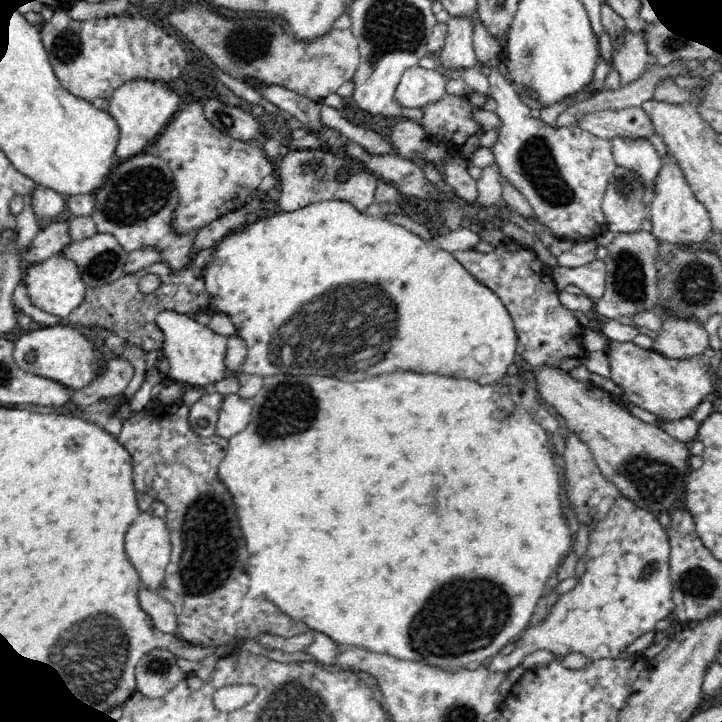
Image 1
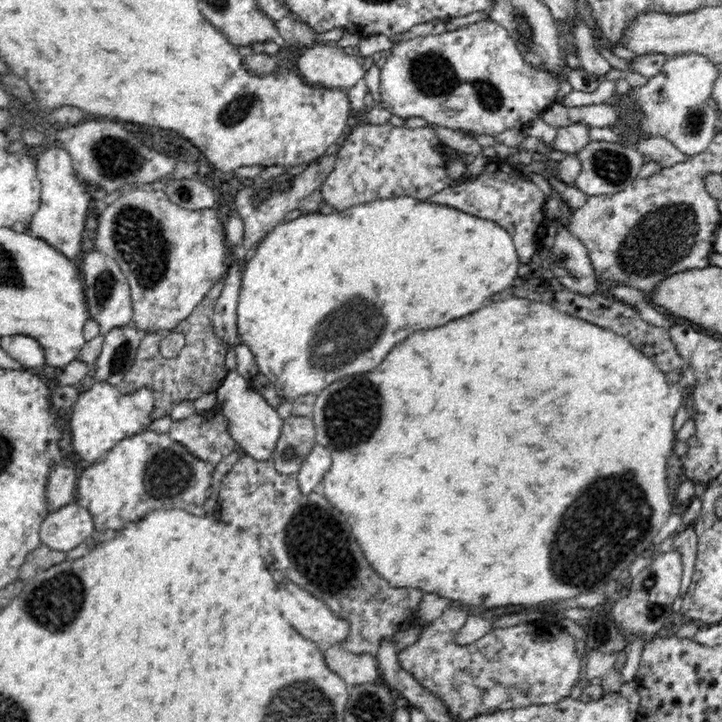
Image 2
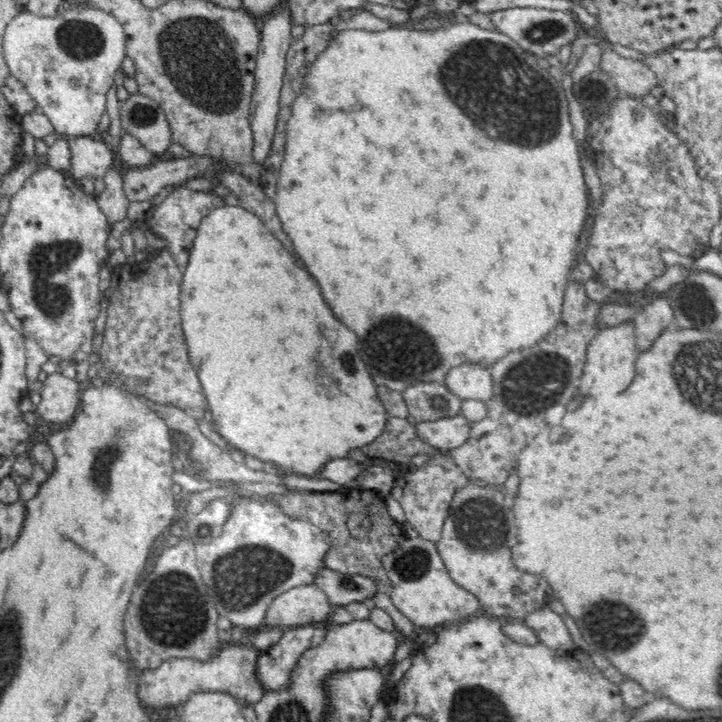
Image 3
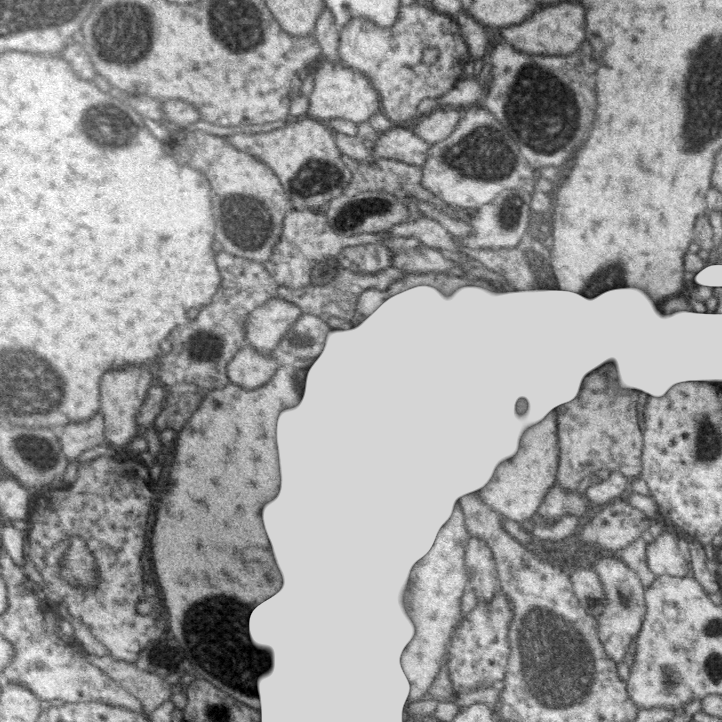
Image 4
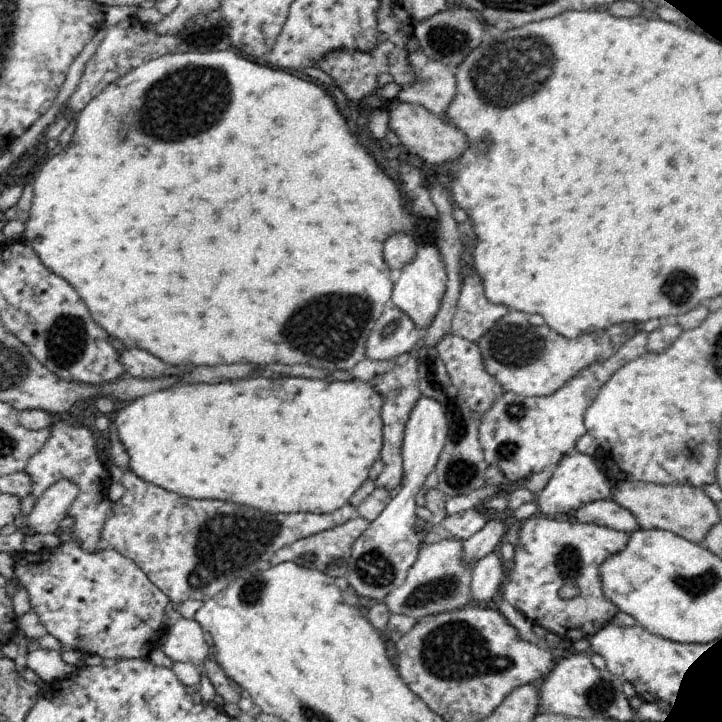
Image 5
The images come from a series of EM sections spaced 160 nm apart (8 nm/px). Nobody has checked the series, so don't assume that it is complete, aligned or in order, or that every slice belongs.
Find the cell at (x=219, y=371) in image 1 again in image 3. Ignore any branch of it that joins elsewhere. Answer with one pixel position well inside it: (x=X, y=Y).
(x=444, y=433)

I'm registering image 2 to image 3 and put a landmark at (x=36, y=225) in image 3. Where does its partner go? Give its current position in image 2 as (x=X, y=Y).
(x=525, y=49)

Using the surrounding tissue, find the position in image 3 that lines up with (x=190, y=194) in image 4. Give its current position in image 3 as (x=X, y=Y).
(x=522, y=537)

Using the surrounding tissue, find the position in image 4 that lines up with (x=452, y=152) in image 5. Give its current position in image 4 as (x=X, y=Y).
(x=137, y=404)

